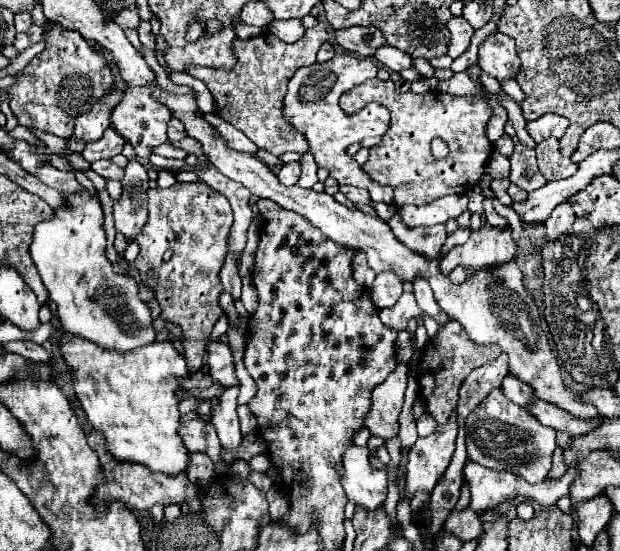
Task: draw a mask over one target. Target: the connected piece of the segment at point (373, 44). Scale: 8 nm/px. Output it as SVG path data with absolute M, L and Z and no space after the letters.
M352 26L335 32L337 43L348 52L373 56L379 46L388 45L382 32L374 26Z

